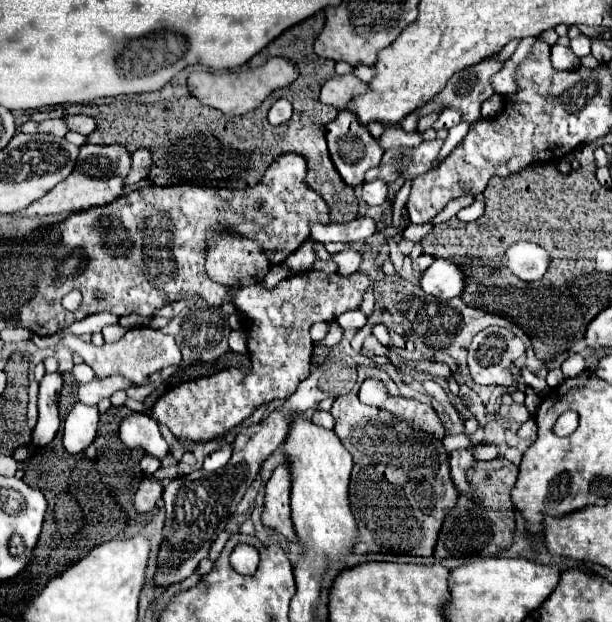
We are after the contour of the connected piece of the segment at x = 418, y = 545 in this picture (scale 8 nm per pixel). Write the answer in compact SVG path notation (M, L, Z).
M359 364L357 374L355 388L343 398L335 398L331 408L335 434L355 462L349 486L351 510L359 526L355 552L433 556L443 518L453 510L459 496L449 476L449 456L441 440L419 434L419 430L411 430L407 422L395 420L389 412L359 402L357 392L365 378L379 378L389 394L399 394L395 382L383 370L371 364Z

